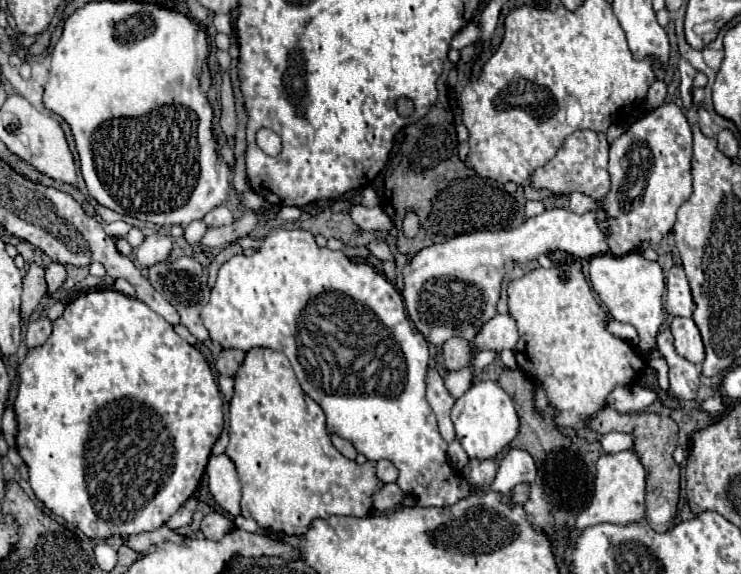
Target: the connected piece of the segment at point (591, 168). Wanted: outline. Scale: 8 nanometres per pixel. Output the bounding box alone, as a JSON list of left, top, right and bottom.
[530,131,610,199]

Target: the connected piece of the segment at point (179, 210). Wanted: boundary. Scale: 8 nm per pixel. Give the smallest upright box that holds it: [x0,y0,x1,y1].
[44,1,232,225]

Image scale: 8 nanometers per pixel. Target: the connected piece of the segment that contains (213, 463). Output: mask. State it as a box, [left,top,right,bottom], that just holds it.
[206,455,240,515]

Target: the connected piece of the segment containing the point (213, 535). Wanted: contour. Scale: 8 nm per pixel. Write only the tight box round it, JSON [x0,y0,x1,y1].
[200,513,232,539]

